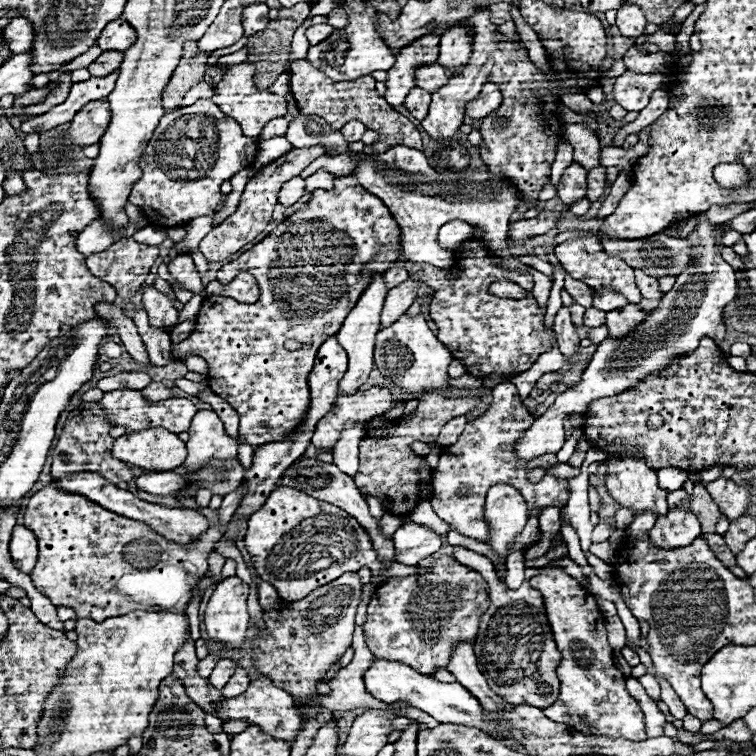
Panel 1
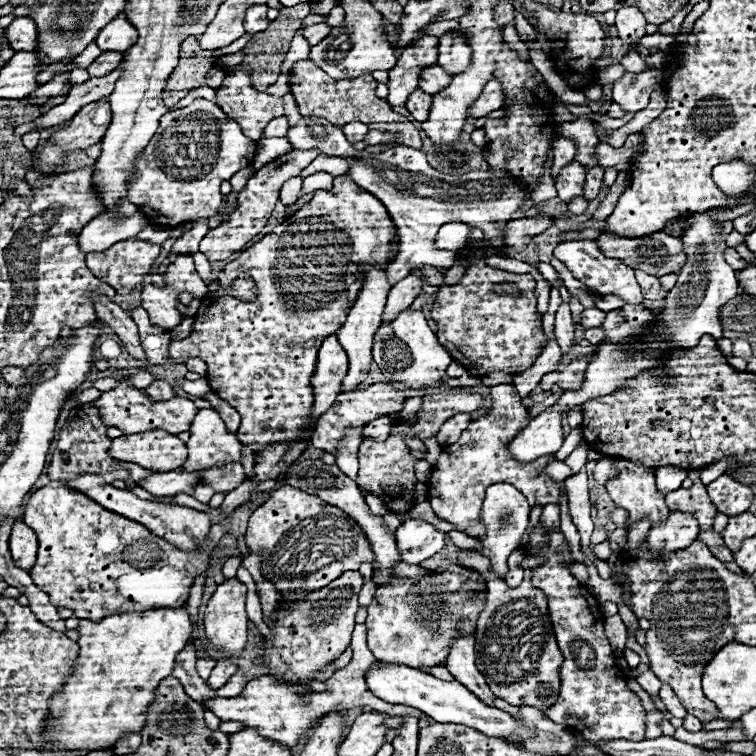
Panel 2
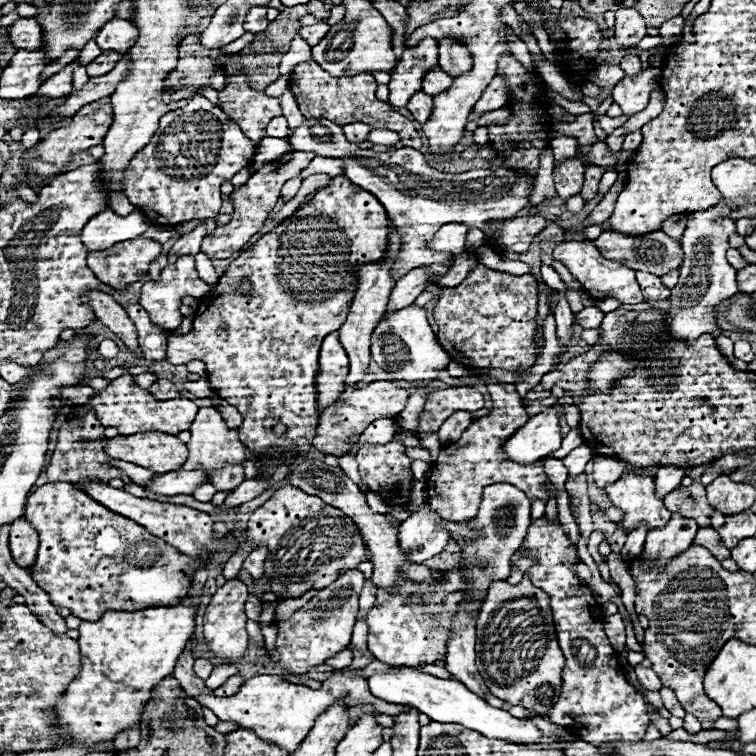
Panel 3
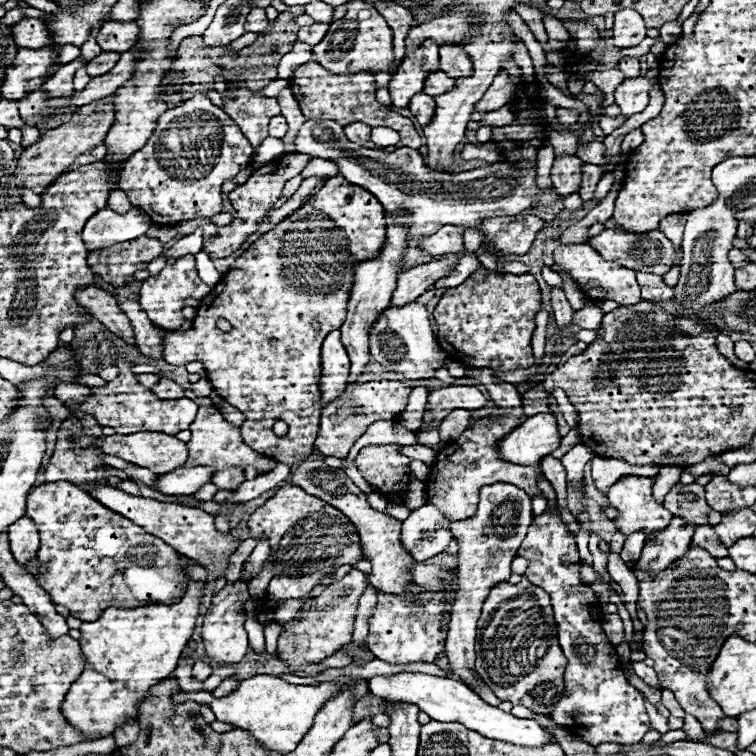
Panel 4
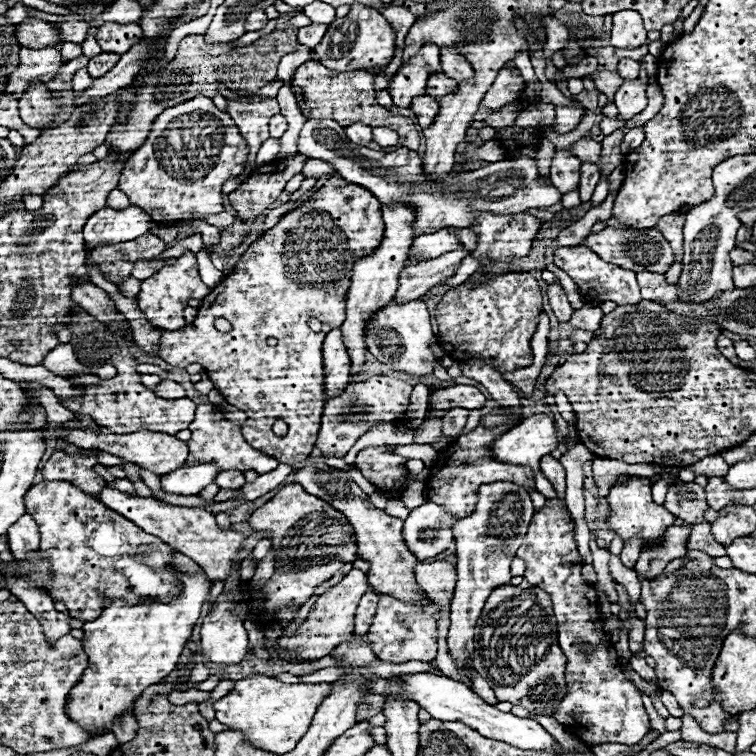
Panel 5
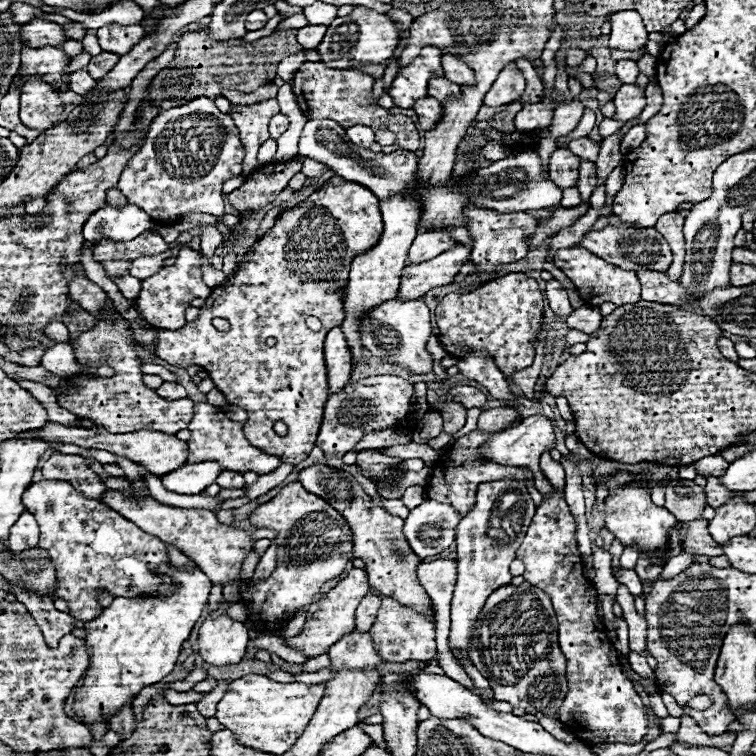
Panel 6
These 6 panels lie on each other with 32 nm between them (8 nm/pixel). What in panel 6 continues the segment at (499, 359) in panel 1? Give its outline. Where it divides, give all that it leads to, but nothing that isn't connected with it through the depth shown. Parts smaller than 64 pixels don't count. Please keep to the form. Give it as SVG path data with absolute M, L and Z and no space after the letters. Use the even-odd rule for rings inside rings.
M512 272L480 284L480 288L450 292L436 308L436 322L440 328L438 340L452 358L464 358L468 352L488 352L502 374L514 374L532 366L534 338L540 330L542 292L534 278L522 272Z

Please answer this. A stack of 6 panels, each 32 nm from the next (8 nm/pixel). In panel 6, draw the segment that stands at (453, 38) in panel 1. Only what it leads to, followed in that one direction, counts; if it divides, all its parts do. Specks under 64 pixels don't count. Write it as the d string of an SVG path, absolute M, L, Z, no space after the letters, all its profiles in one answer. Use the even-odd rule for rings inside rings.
M448 50L442 52L442 68L444 68L444 76L460 86L472 86L474 84L474 72L472 68L468 68L468 64L464 64L464 60L460 60L460 56L450 54Z

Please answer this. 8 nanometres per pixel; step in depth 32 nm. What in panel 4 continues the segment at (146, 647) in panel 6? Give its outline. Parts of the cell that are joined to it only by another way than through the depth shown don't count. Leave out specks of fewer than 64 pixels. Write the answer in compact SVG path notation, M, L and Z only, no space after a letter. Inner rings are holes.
M188 580L188 590L176 604L150 604L134 610L108 608L96 622L82 622L80 646L86 666L82 676L72 682L60 710L86 742L112 736L116 728L136 720L136 704L148 696L148 688L174 672L194 632L204 588L206 584Z

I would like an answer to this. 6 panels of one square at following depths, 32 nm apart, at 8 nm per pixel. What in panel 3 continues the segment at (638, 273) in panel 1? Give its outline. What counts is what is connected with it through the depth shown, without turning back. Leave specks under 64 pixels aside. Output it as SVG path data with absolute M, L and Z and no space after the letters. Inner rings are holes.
M636 272L638 284L642 288L642 296L644 300L666 300L670 296L670 290L662 286L660 278L654 274L646 274L646 272Z

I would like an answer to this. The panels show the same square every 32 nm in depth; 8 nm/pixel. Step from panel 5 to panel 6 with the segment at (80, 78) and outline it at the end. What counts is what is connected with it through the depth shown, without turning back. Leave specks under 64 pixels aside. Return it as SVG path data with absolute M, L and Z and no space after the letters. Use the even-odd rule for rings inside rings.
M78 70L70 76L70 88L76 92L76 94L86 94L90 88L94 86L94 80L88 76L86 70Z

